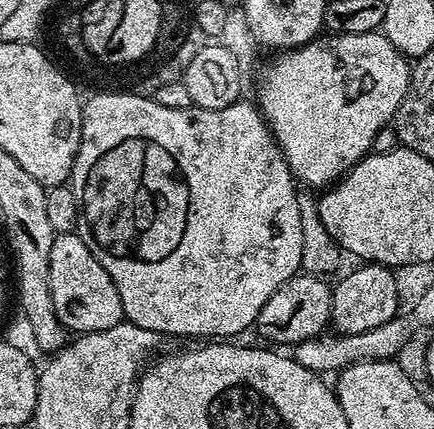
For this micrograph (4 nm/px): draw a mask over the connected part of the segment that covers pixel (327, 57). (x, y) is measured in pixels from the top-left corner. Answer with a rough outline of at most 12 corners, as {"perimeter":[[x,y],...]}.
{"perimeter":[[328,34],[259,75],[300,184],[323,189],[394,120],[412,64]]}

